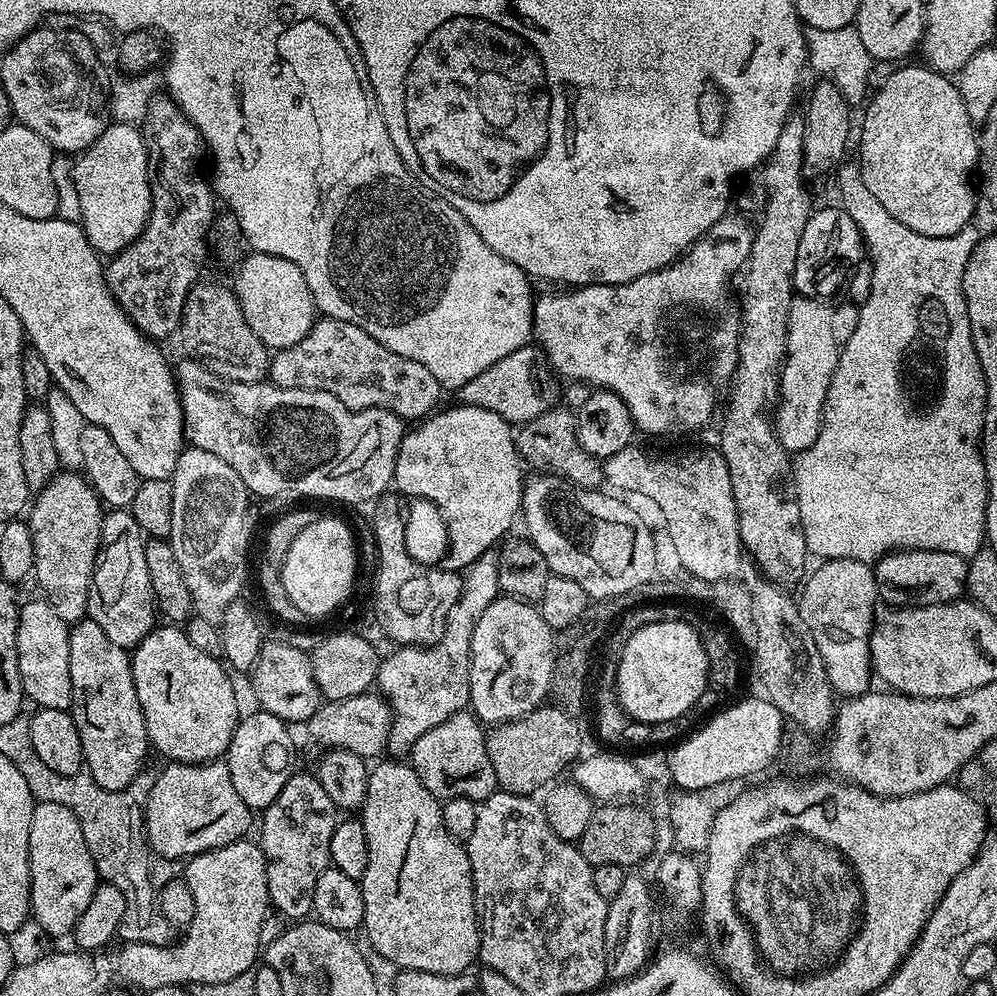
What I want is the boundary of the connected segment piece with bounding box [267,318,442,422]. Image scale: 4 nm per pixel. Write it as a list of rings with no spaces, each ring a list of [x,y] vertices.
[[[327,318],[317,319],[316,325],[310,330],[310,334],[306,334],[306,338],[302,338],[302,342],[279,349],[269,359],[267,379],[280,388],[305,388],[334,394],[338,402],[342,402],[347,408],[353,408],[356,412],[363,408],[390,410],[405,422],[423,421],[437,407],[435,404],[442,395],[438,378],[434,378],[434,374],[430,374],[430,370],[426,370],[422,362],[414,362],[414,358],[402,358],[402,354],[394,354],[394,350],[370,338],[366,330],[350,326],[350,322]]]

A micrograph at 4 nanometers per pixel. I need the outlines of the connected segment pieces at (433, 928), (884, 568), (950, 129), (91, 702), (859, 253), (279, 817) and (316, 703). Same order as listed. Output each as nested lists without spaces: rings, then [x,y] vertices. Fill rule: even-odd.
[[[396,758],[387,759],[376,762],[381,762],[381,764],[373,763],[371,765],[368,785],[366,786],[366,798],[362,809],[362,819],[366,830],[366,846],[370,846],[370,862],[366,862],[366,874],[359,881],[362,890],[362,902],[366,902],[362,932],[368,935],[373,950],[382,959],[396,964],[397,969],[413,968],[419,972],[429,972],[430,974],[458,974],[459,972],[469,971],[473,967],[472,963],[474,965],[477,963],[480,954],[480,921],[476,915],[476,895],[472,885],[468,849],[461,841],[452,837],[450,830],[446,830],[446,826],[442,822],[441,801],[437,800],[434,794],[430,794],[430,790],[426,790],[426,786],[422,786],[422,778],[418,778],[418,774],[412,769],[411,763],[401,762]]]
[[[910,548],[888,552],[875,561],[876,590],[881,601],[896,608],[921,608],[950,604],[961,599],[968,587],[969,561],[958,554],[942,550]]]
[[[919,67],[890,73],[884,85],[871,93],[863,109],[864,129],[858,132],[858,167],[862,182],[882,202],[886,214],[918,234],[946,238],[973,223],[978,132],[966,114],[959,87],[945,73]]]
[[[90,618],[80,620],[68,630],[70,638],[70,686],[72,687],[72,721],[78,726],[78,738],[82,738],[84,763],[87,775],[102,790],[117,792],[126,790],[138,773],[145,771],[144,759],[150,753],[146,722],[138,706],[138,690],[134,690],[132,661],[122,646],[110,642],[102,631],[102,626]]]
[[[839,206],[833,208],[817,207],[802,230],[802,239],[798,242],[798,258],[794,261],[792,287],[797,297],[806,300],[827,301],[844,284],[848,271],[861,259],[865,259],[864,236],[860,227]]]
[[[300,770],[293,771],[292,776],[286,782],[286,786],[282,786],[282,794],[278,794],[278,798],[274,798],[274,802],[270,802],[268,808],[263,809],[261,818],[258,820],[258,828],[260,824],[260,836],[258,835],[258,843],[260,849],[264,852],[264,857],[268,863],[268,899],[271,907],[276,908],[284,916],[289,916],[289,921],[300,922],[305,919],[312,912],[312,903],[314,902],[314,886],[318,882],[318,877],[322,874],[322,870],[326,870],[332,863],[330,858],[330,838],[334,838],[334,830],[338,823],[338,809],[334,802],[330,802],[330,794],[326,794],[326,790],[322,790],[322,782],[313,774],[309,772],[300,772]]]
[[[265,639],[260,647],[258,662],[250,673],[252,692],[256,695],[259,711],[274,714],[289,725],[303,725],[320,709],[320,688],[312,673],[312,662],[307,651],[295,648],[284,640]]]

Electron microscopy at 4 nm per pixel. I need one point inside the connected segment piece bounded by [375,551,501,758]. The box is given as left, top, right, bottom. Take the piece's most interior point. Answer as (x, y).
(425, 685)

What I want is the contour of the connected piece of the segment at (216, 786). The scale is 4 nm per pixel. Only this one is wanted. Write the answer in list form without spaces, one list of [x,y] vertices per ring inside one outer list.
[[[223,759],[213,760],[210,764],[168,762],[163,766],[164,769],[156,772],[156,781],[152,783],[144,805],[144,831],[148,833],[149,849],[155,855],[157,852],[168,860],[183,861],[249,835],[248,827],[254,824],[253,809],[248,808],[246,802],[242,802],[238,790],[234,790],[234,778],[230,778],[230,770]]]

